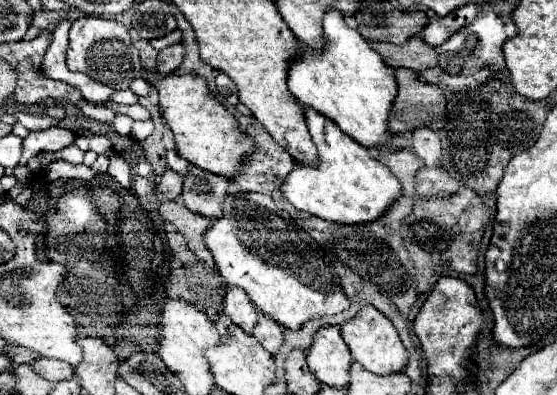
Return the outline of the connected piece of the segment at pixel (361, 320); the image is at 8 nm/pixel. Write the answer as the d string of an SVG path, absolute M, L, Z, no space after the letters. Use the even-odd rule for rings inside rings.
M374 305L362 307L350 321L342 323L340 333L342 333L344 343L348 345L354 361L358 361L368 371L372 371L376 375L392 375L392 373L398 373L404 369L408 353L396 333L392 321L388 321L386 315L380 313Z

